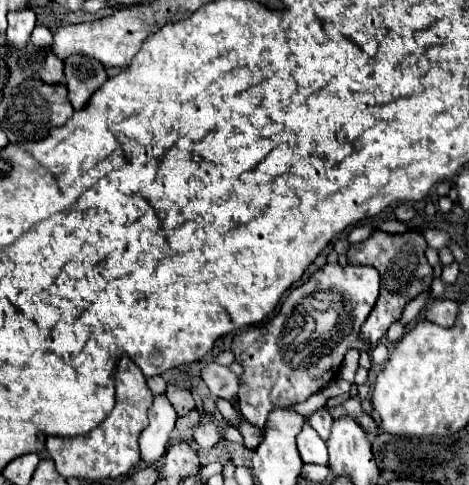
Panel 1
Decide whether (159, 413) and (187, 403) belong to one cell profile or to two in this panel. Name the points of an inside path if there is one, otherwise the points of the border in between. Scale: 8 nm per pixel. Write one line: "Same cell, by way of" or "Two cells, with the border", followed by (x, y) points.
Two cells, with the border (165, 393), (168, 397), (168, 400), (172, 402), (173, 409), (176, 409), (176, 412), (178, 413), (179, 417)

